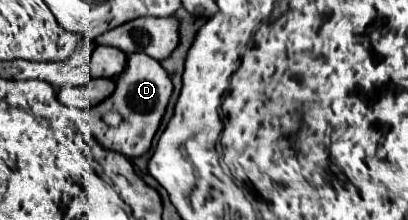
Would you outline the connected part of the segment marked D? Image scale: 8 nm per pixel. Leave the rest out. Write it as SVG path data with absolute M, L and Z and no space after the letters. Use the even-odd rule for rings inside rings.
M140 52L128 54L126 66L122 74L114 78L114 82L116 82L116 90L106 100L102 100L92 108L92 112L96 112L96 122L92 124L92 132L104 148L120 152L128 158L136 158L146 154L152 144L152 138L160 126L160 120L164 116L164 110L172 94L172 82L158 60ZM108 110L116 110L122 118L120 124L114 128L102 124L102 114Z

